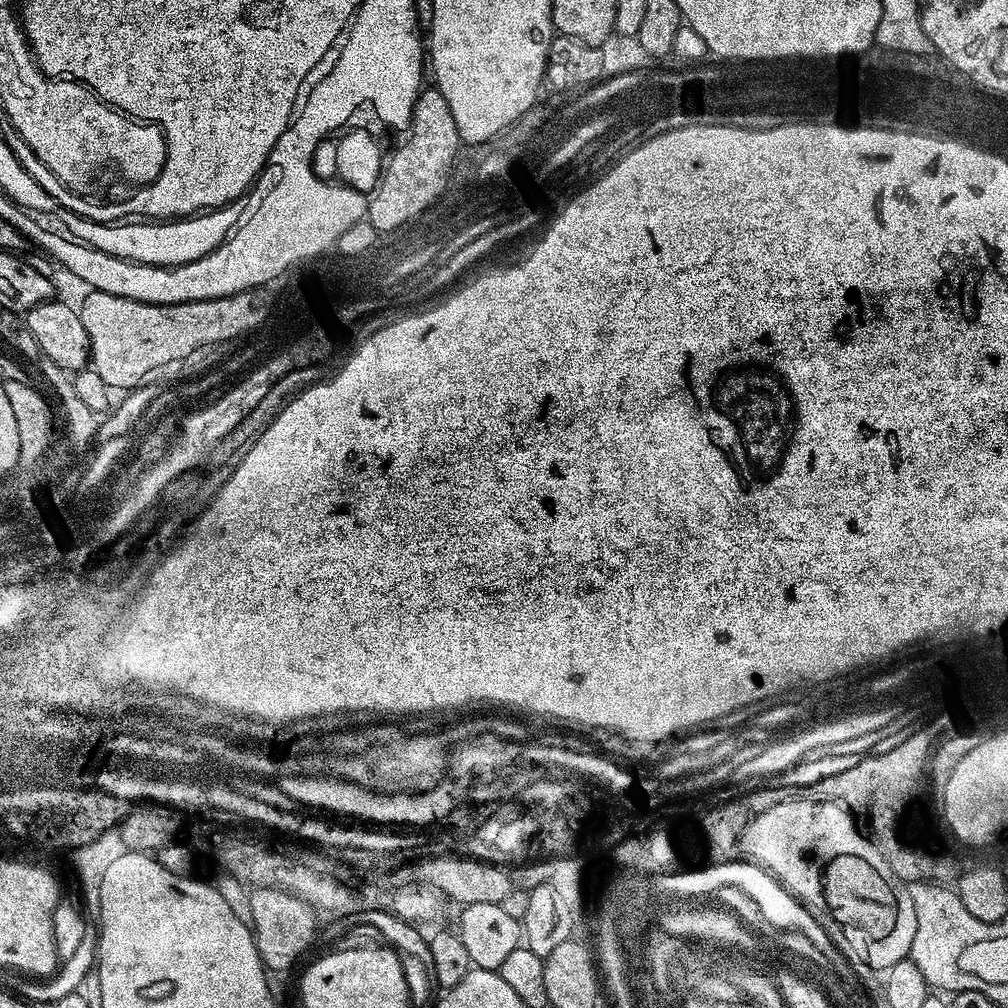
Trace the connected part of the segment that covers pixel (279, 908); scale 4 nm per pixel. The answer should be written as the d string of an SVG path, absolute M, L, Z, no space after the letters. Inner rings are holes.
M257 887L250 895L250 911L254 914L251 929L256 937L256 949L267 971L286 972L292 963L312 944L318 932L318 916L311 905L294 893L278 888Z

